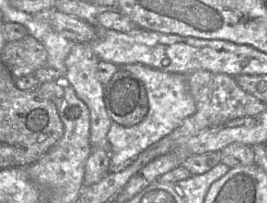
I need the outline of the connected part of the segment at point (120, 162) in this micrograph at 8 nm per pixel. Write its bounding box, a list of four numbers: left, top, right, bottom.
[107,64,196,170]

